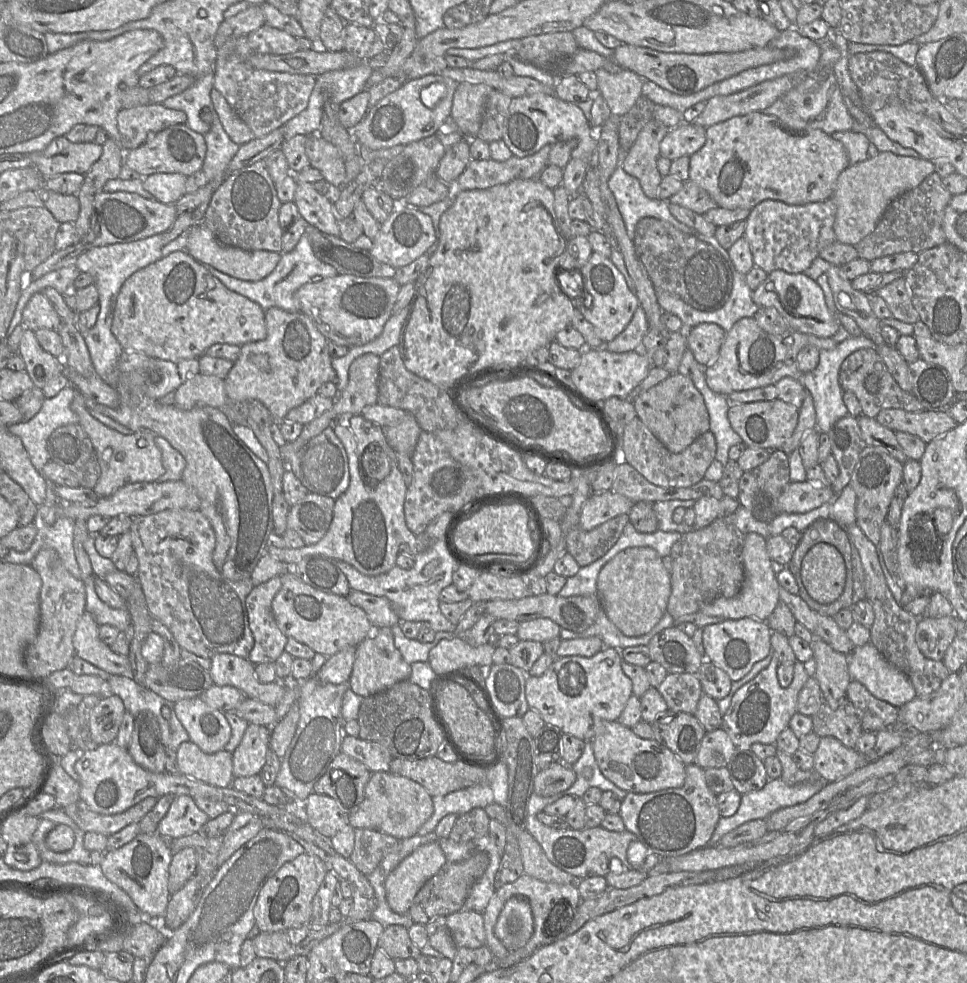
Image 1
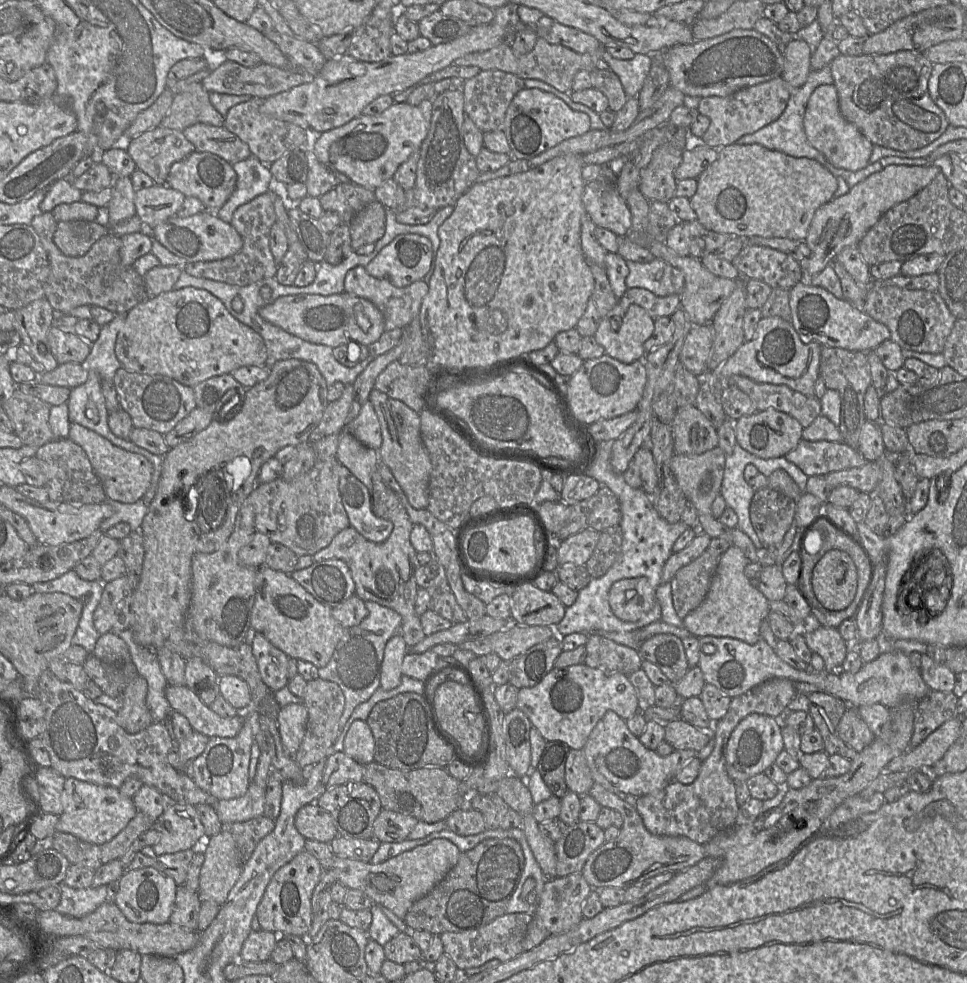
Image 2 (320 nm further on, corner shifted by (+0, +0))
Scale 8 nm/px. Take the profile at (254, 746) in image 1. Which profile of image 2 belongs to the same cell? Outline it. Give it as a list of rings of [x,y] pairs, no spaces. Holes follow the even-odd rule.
[[[252,780],[242,797],[217,801],[213,808],[221,823],[228,826],[262,816],[265,796],[266,788],[260,787]]]

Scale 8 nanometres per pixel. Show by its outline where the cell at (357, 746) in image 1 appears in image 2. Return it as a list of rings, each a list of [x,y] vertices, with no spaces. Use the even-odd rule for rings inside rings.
[[[344,751],[333,752],[326,759],[322,783],[327,789],[349,782],[361,782],[363,768],[364,765],[346,755]]]

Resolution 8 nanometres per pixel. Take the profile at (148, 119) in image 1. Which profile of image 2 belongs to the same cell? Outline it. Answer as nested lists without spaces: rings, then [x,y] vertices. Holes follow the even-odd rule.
[[[161,125],[132,138],[124,149],[133,159],[136,168],[147,174],[156,185],[165,185],[171,166],[196,150],[183,132]]]

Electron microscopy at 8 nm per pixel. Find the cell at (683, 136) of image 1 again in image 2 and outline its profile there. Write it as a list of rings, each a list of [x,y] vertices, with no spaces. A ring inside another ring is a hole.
[[[693,141],[682,153],[682,162],[674,172],[677,181],[695,178],[705,171],[718,158],[718,149],[701,141]]]

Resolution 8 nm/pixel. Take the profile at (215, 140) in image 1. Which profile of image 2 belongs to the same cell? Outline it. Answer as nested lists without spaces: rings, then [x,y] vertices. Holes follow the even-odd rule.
[[[253,154],[231,165],[237,174],[236,188],[227,202],[215,212],[227,223],[231,222],[233,213],[239,206],[270,191],[274,185],[269,167]]]

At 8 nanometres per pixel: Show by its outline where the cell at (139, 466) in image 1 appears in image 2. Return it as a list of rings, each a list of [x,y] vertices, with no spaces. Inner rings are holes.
[[[70,423],[68,439],[84,450],[108,499],[131,504],[144,497],[153,475],[153,465],[147,458],[115,446],[96,432],[76,423]]]

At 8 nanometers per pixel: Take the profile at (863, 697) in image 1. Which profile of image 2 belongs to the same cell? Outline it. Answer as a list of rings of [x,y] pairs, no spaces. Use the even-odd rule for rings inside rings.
[[[848,707],[838,724],[840,739],[857,752],[862,751],[875,739],[857,712],[857,708]]]

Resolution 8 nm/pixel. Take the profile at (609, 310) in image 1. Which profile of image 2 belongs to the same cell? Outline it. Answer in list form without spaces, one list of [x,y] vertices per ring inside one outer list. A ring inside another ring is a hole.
[[[618,302],[601,318],[594,338],[604,347],[605,354],[624,364],[644,361],[644,343],[653,334],[654,321],[641,306],[620,305]]]

